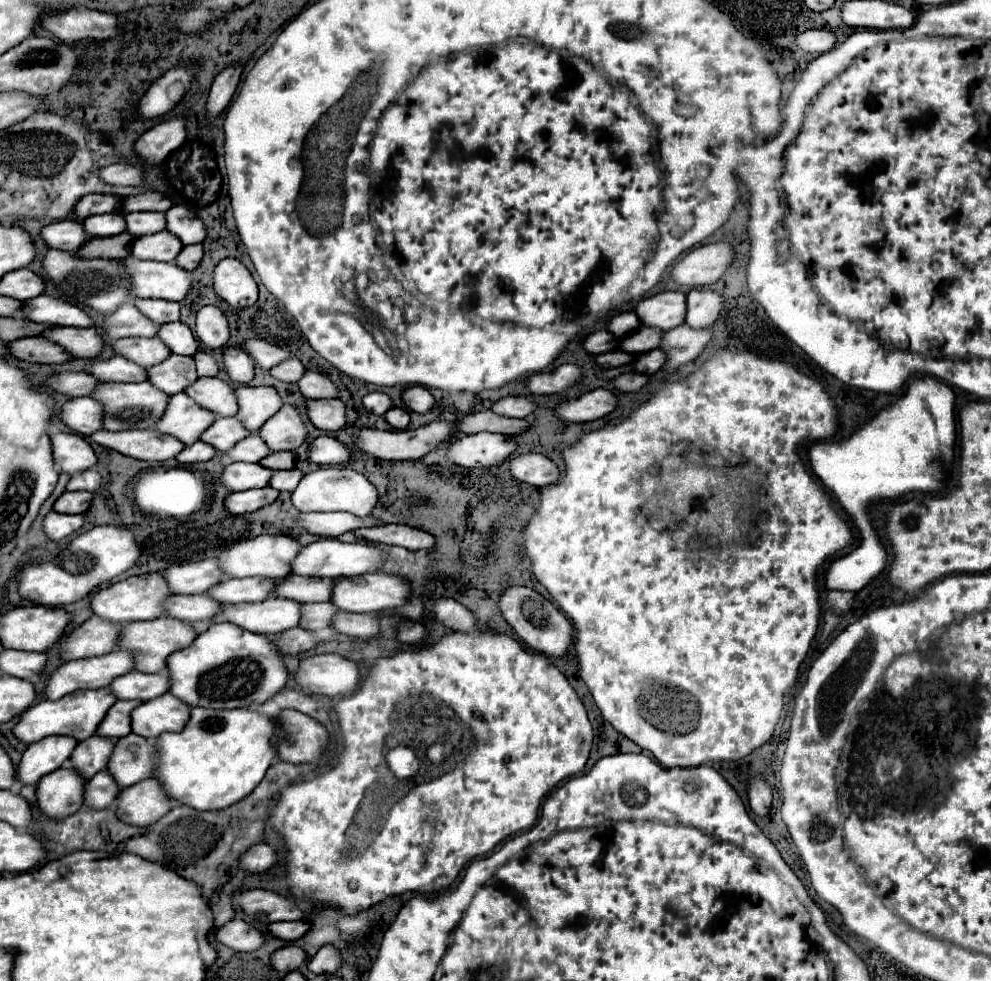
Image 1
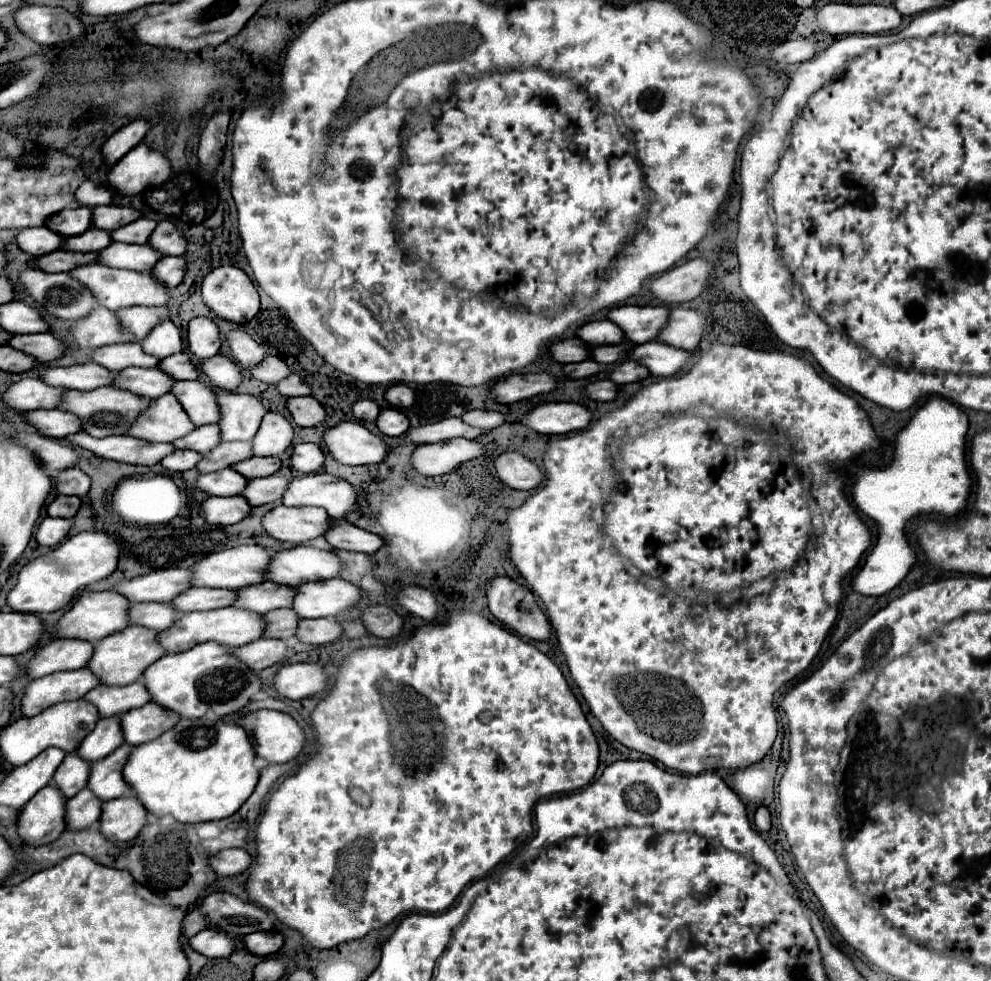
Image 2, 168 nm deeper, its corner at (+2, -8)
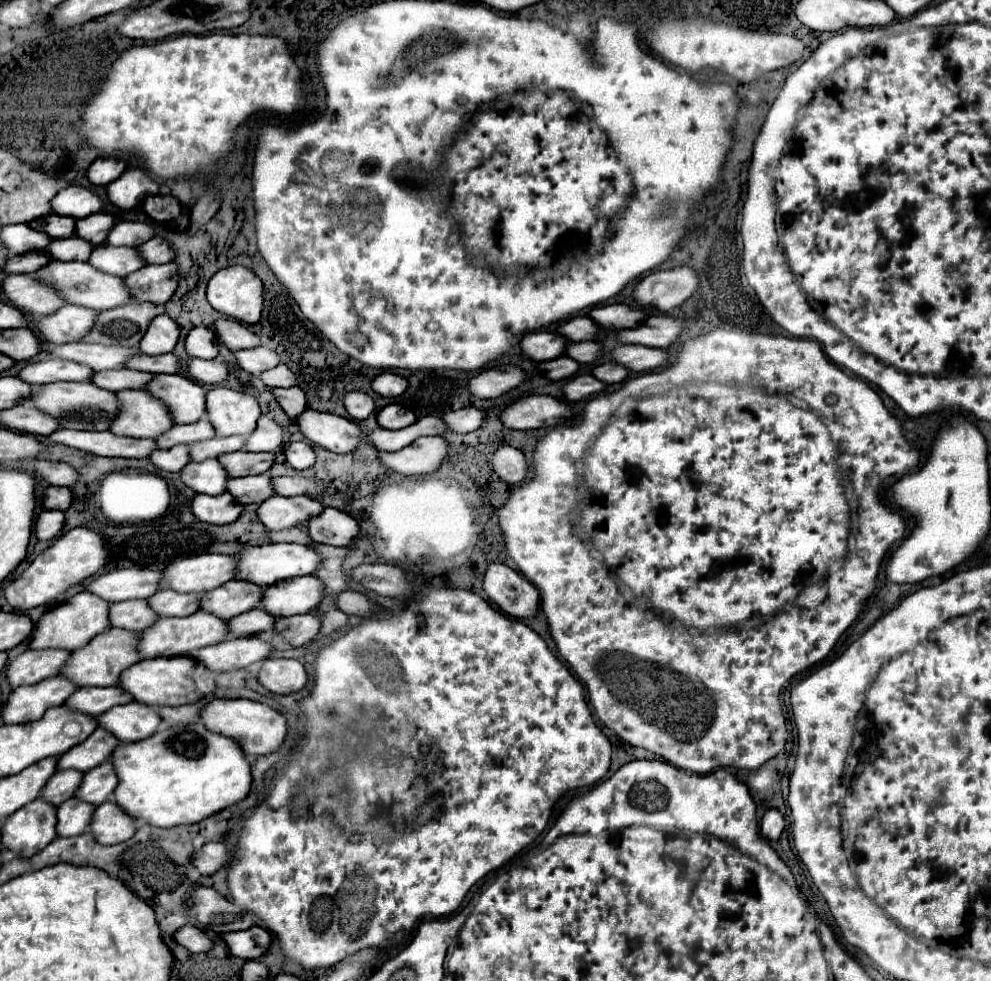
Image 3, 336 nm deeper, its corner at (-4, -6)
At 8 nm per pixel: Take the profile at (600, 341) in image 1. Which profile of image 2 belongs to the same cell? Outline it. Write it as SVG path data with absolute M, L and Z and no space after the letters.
M579 338L571 340L561 340L551 346L551 356L561 362L561 364L571 364L571 362L583 362L591 356L591 346Z

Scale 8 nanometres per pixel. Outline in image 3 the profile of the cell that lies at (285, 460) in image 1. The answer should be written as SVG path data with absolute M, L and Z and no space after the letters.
M239 450L239 452L221 454L221 458L217 458L217 460L225 468L229 478L263 474L263 472L267 472L273 466L273 454L269 454L269 452L253 454L253 452Z

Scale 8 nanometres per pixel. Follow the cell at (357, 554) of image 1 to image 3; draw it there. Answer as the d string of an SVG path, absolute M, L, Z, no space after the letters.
M263 544L263 546L249 546L243 548L237 554L237 578L239 576L257 576L257 578L267 578L267 580L253 580L253 578L239 578L239 580L249 580L259 586L273 584L281 578L277 576L303 576L303 574L313 574L321 566L321 554L303 544Z

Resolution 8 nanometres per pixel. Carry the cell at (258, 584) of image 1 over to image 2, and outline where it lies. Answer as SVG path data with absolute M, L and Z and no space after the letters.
M189 588L187 592L179 594L171 604L181 612L195 612L195 610L215 610L227 608L235 600L235 592L231 590L215 590L215 588Z

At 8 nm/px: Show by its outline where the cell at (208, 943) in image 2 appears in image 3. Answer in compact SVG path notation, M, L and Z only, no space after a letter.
M181 926L181 930L177 930L173 934L173 940L177 944L181 944L183 948L187 948L191 954L199 954L199 952L207 952L211 948L211 940L195 926Z

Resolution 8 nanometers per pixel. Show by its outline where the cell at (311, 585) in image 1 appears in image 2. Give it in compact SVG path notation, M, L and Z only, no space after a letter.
M269 580L263 584L239 588L237 600L233 606L253 610L259 614L267 614L267 612L278 608L292 608L294 598L295 588L271 584L271 580Z

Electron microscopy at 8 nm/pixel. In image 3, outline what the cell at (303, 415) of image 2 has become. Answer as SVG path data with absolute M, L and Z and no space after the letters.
M299 386L293 388L273 388L271 390L275 400L279 402L279 406L283 408L283 412L289 418L295 418L297 414L301 414L301 410L307 408L307 398L303 394L303 390Z

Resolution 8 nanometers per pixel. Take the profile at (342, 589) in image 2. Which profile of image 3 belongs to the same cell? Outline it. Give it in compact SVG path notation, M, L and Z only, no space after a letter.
M301 576L301 578L285 578L281 582L275 582L273 586L265 586L261 594L263 608L273 616L295 616L305 614L311 608L315 608L323 600L323 586L315 576Z

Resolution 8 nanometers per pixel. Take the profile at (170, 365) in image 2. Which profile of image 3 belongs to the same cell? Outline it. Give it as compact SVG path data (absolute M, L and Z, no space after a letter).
M137 354L135 358L129 358L125 364L127 368L141 370L141 372L153 372L153 374L173 374L177 372L179 360L173 354L161 354L161 356L145 356Z

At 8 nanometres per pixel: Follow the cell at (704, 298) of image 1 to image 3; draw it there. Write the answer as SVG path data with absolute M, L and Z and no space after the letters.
M649 316L637 328L619 330L617 340L621 344L643 344L651 348L667 348L681 332L681 320L671 316Z

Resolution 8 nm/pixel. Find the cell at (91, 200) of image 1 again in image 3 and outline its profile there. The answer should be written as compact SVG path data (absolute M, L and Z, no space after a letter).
M47 214L39 220L33 220L29 226L39 232L45 232L53 240L69 238L75 234L75 220L69 216L59 216L59 214Z

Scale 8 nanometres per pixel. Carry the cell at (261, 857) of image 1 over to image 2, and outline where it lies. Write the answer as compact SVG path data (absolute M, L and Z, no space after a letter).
M229 848L211 858L211 868L217 872L217 876L237 876L243 874L251 866L253 858L247 850L241 848Z

